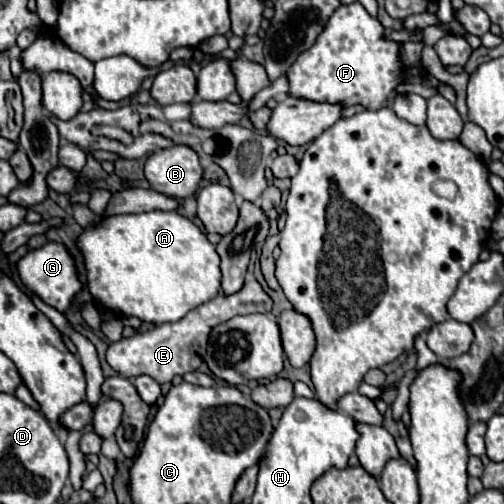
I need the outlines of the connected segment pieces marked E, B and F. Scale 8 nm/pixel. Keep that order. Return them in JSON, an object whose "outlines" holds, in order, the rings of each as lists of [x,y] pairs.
{"outlines":[[[[250,279],[242,285],[240,291],[232,295],[218,295],[214,301],[208,301],[196,309],[192,309],[184,319],[176,323],[164,323],[152,327],[152,331],[136,333],[130,339],[122,339],[118,343],[112,343],[108,347],[106,359],[122,375],[136,377],[136,375],[150,375],[158,383],[172,381],[174,375],[184,375],[190,371],[196,371],[202,365],[202,357],[206,353],[206,339],[214,325],[224,323],[232,319],[232,315],[250,315],[250,313],[270,313],[272,311],[272,299],[270,295],[260,287],[256,279]]],[[[176,145],[150,155],[144,165],[144,175],[154,191],[186,199],[198,191],[204,169],[196,151],[188,145]]],[[[358,1],[352,5],[340,5],[316,45],[304,51],[288,69],[290,95],[312,101],[342,103],[344,107],[354,103],[362,103],[368,109],[392,105],[396,95],[394,87],[402,81],[402,63],[398,53],[400,45],[384,39],[380,21],[372,19]]]]}

